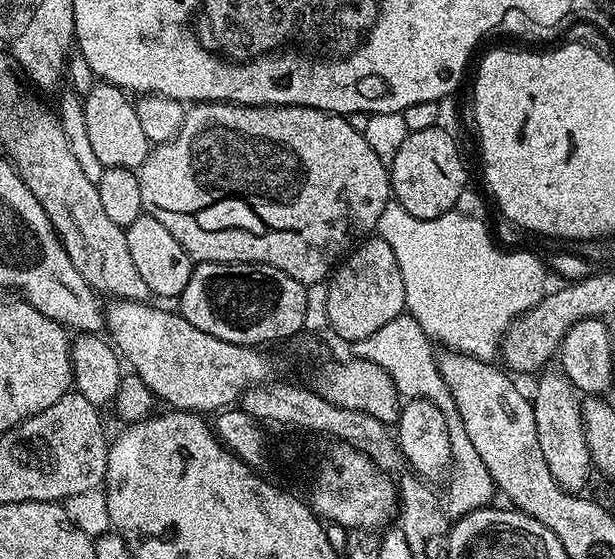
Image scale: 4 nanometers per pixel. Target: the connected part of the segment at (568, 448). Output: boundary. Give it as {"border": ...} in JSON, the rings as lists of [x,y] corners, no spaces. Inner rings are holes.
{"border":[[[558,370],[550,371],[538,376],[539,384],[535,387],[535,395],[533,394],[537,441],[541,445],[545,465],[549,465],[549,473],[553,473],[556,483],[568,493],[579,493],[586,485],[591,471],[593,475],[591,454],[583,428],[581,395],[564,374]]]}

